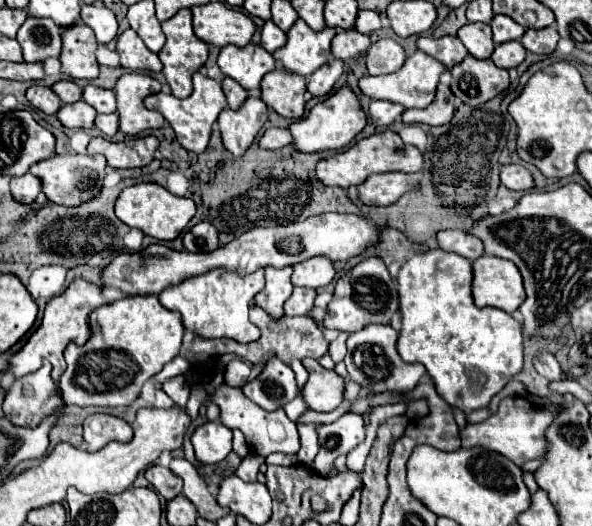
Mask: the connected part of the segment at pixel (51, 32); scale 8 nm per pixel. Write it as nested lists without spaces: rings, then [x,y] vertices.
[[[29,16],[23,26],[17,32],[17,42],[23,48],[23,60],[25,62],[43,62],[49,56],[59,56],[61,54],[61,28],[57,28],[51,20],[47,18],[33,18]]]

